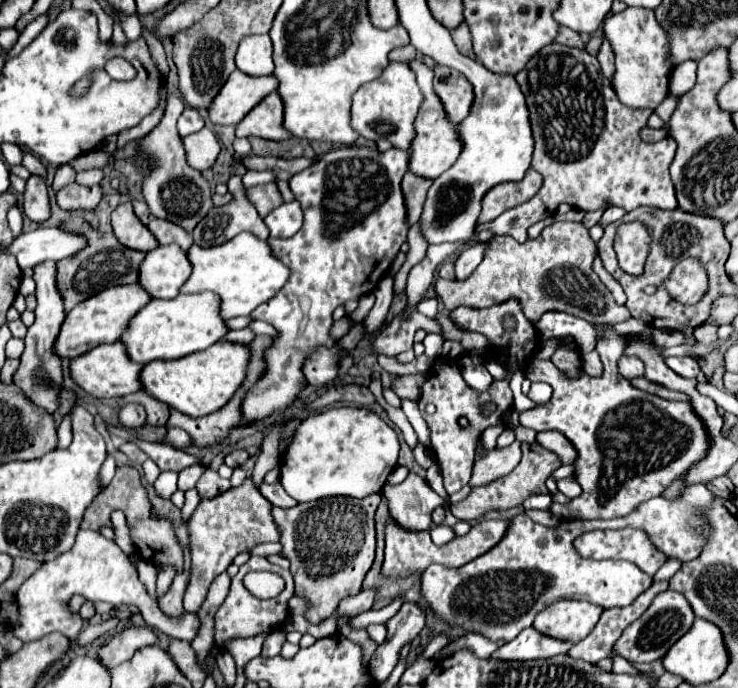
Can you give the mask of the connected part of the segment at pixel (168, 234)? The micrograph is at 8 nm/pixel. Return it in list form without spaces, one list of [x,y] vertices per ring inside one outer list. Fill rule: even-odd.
[[[152,219],[148,223],[148,229],[152,231],[152,235],[158,239],[160,245],[170,245],[170,243],[178,243],[182,251],[188,251],[188,247],[192,245],[192,235],[186,233],[184,229],[176,227],[176,223],[172,221],[164,221],[164,219]]]

